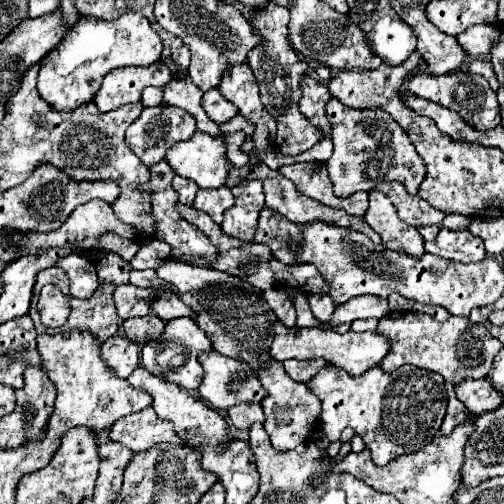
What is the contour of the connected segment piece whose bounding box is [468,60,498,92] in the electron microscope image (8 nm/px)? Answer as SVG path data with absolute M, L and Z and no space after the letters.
M474 60L474 62L470 62L468 68L470 68L470 72L484 76L484 78L490 82L490 88L492 88L494 92L498 90L498 80L496 80L494 70L492 70L492 64L490 64L488 60Z

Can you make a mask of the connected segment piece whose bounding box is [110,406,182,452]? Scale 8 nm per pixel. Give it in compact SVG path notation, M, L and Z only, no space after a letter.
M152 406L114 422L110 438L128 446L132 452L150 450L160 442L170 442L170 444L182 442L182 438L176 434L176 430L172 430L172 424L168 420L156 418Z

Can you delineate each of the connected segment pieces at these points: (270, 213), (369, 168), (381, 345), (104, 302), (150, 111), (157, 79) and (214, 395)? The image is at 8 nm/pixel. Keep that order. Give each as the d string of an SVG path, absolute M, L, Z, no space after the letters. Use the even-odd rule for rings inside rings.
M262 208L260 222L256 230L256 242L270 246L274 258L284 264L296 262L296 246L300 246L300 226L288 222L288 218L280 218L274 210ZM292 236L292 244L288 238Z
M332 98L326 106L326 114L332 126L334 152L326 162L326 170L338 198L348 198L358 190L370 192L378 182L398 180L406 186L410 196L418 194L424 180L424 162L416 154L408 134L390 118L384 110L352 110L340 100Z
M278 320L274 322L274 342L270 348L270 354L274 360L312 360L312 358L324 358L328 364L344 368L348 374L352 376L360 376L366 370L374 368L380 364L380 360L388 354L388 338L384 338L378 332L346 332L346 334L338 334L332 330L322 330L322 328L286 328L284 324L280 324Z
M100 282L92 298L72 300L72 314L58 332L82 328L82 330L90 330L102 340L108 340L110 336L114 336L118 330L118 314L112 300L114 290L116 290L116 284Z
M176 106L144 108L140 118L128 126L126 144L146 166L152 166L154 162L160 162L164 158L166 150L170 150L176 142L192 138L194 132L196 132L196 118L182 108L176 108Z
M154 62L142 68L118 68L104 76L94 104L100 112L110 112L124 104L140 102L146 86L166 86L168 80L172 80L172 74L164 62Z
M204 352L200 354L198 362L202 364L204 368L204 376L202 376L202 384L198 386L200 390L200 396L216 410L228 410L236 404L242 404L242 402L260 402L266 392L262 390L262 384L258 380L258 376L248 368L244 366L240 360L236 358L228 358L224 354L218 354L218 352Z

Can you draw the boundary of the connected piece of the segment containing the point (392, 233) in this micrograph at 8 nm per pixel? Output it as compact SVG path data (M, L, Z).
M370 192L370 208L364 220L382 236L382 244L388 250L404 252L420 258L424 254L424 238L414 226L402 222L390 202L382 192Z

